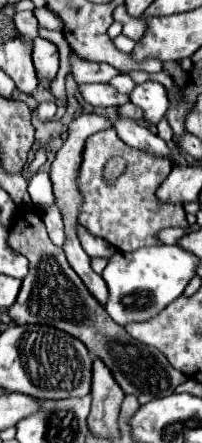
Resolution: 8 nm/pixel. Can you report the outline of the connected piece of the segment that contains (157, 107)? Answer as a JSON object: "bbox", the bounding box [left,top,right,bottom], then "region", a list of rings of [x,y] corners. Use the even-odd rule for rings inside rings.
{"bbox":[130,81,168,125],"region":[[[146,81],[146,83],[138,85],[130,93],[130,101],[144,111],[144,119],[152,125],[158,125],[168,109],[166,89],[164,89],[164,85],[154,83],[154,81]]]}

